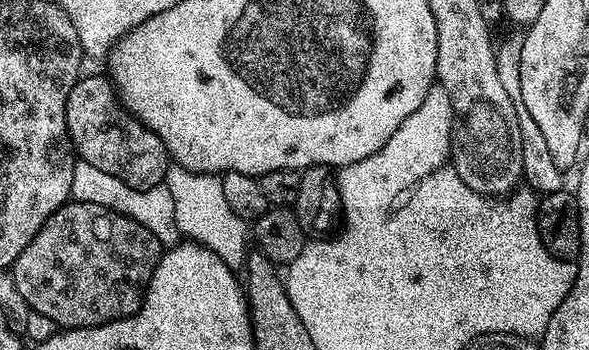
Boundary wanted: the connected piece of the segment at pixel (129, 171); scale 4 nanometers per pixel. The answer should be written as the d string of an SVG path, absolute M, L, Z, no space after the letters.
M83 74L72 85L72 93L68 93L66 132L75 156L88 161L88 165L96 165L103 173L112 173L112 177L130 187L159 186L166 178L168 166L164 141L127 112L116 98L113 82L102 75Z

